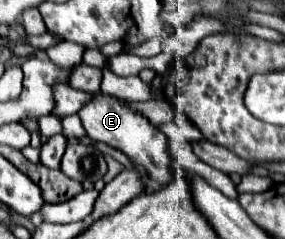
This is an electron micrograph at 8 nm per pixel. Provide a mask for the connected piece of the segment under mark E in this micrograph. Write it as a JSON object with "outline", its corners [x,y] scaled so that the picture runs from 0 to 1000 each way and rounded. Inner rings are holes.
{"outline":[[[347,381],[347,389],[326,389],[319,414],[277,456],[277,490],[291,506],[305,565],[326,590],[354,590],[396,623],[432,632],[474,690],[488,690],[509,715],[509,732],[537,766],[551,766],[544,782],[579,782],[614,749],[607,715],[621,682],[593,640],[593,582],[551,540],[544,515],[530,515],[516,490],[474,464],[446,423]]]}

